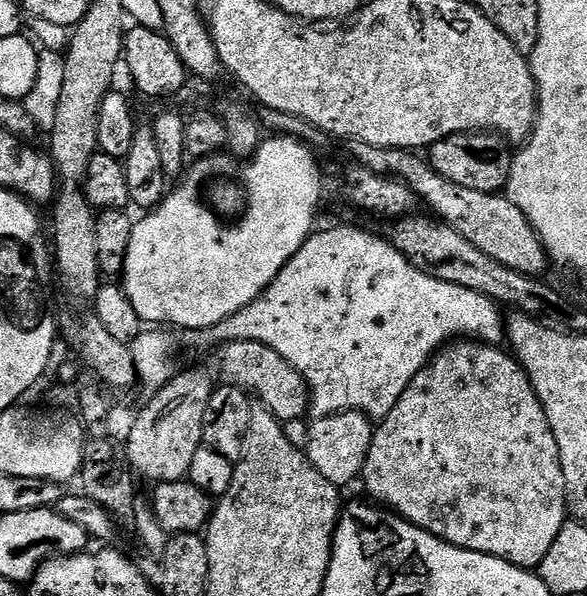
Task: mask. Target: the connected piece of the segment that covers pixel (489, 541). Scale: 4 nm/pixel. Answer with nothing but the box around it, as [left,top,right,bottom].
[361,341,568,569]

